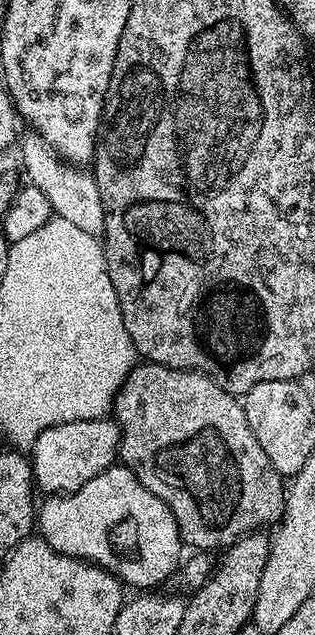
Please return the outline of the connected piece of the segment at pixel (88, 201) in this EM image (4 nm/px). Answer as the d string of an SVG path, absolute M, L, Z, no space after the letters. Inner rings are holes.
M30 133L23 142L23 164L27 180L45 194L54 210L54 217L69 220L81 232L99 236L103 232L105 212L101 204L101 192L94 175L82 167L64 161L55 149L36 133Z

